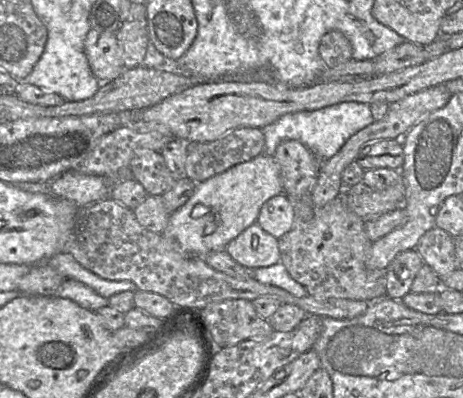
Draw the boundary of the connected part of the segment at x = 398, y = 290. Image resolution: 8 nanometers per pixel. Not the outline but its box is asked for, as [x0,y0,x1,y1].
[385,249,424,300]

